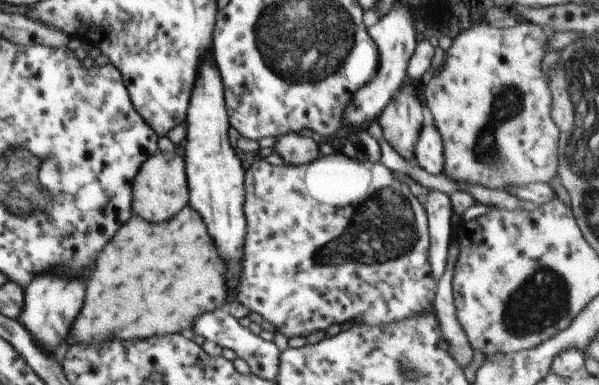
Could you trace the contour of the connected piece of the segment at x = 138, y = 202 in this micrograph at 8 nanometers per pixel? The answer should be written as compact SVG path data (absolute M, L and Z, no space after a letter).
M158 151L142 163L135 176L132 189L132 213L141 215L151 223L163 223L189 203L187 189L185 164L181 156L174 151Z

